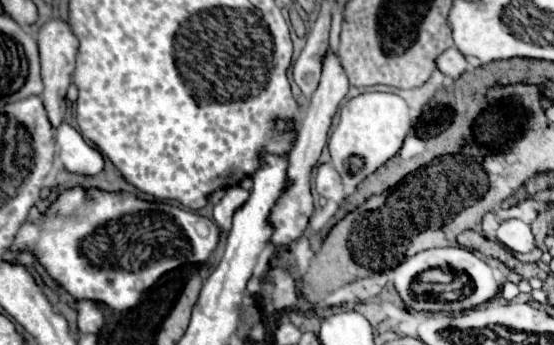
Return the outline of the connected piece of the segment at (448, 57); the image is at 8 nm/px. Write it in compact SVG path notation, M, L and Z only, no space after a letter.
M451 47L451 49L447 49L447 51L439 57L437 67L439 67L445 75L457 79L457 77L461 77L461 75L469 69L469 63L467 63L465 55L463 55L457 47Z

